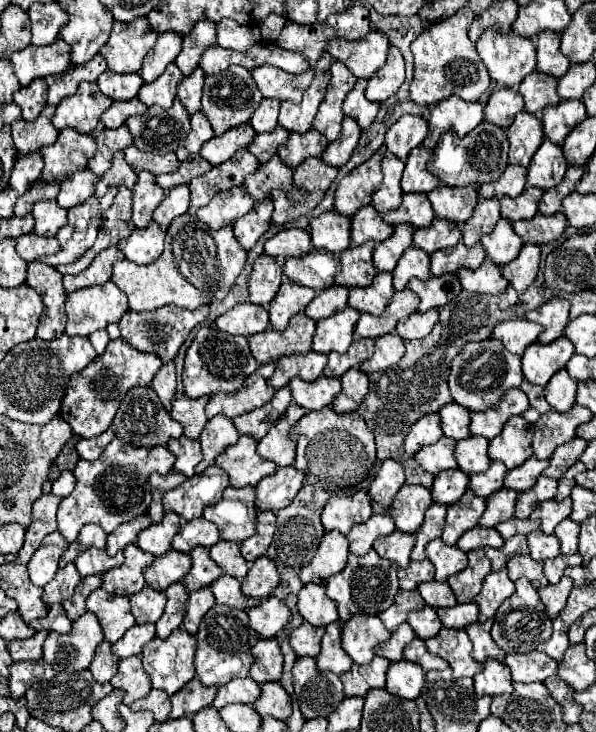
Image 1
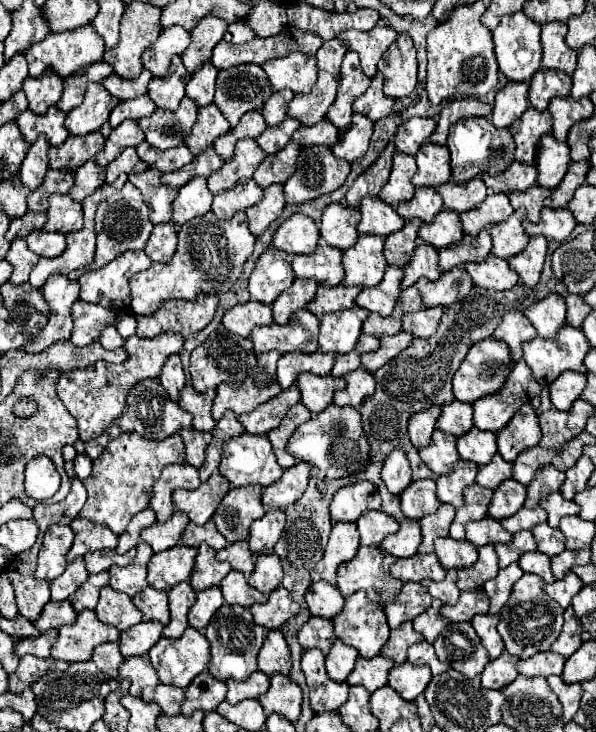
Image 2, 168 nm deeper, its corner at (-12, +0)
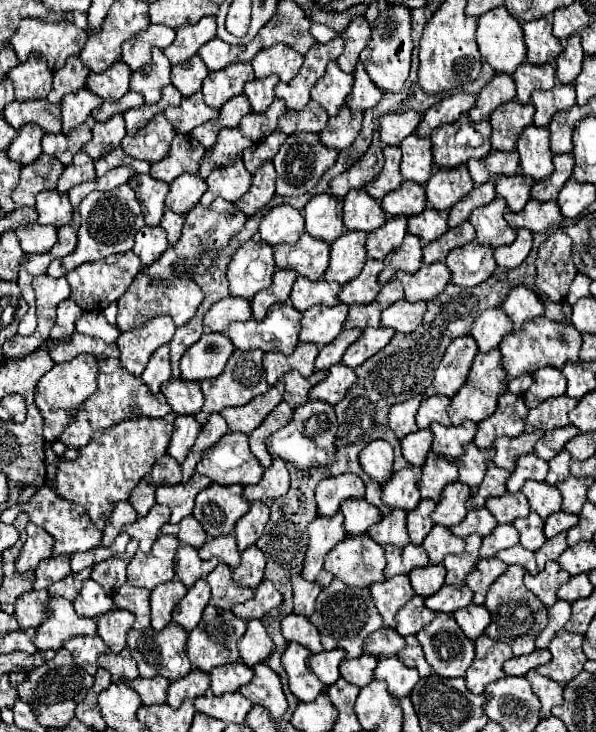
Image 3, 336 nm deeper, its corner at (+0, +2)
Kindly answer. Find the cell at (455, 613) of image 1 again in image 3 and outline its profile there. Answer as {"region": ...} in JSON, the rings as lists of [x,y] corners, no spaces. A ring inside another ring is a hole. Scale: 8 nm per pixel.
{"region":[[[442,586],[440,592],[426,598],[426,606],[434,612],[452,614],[458,608],[466,608],[472,604],[474,592],[468,586]]]}

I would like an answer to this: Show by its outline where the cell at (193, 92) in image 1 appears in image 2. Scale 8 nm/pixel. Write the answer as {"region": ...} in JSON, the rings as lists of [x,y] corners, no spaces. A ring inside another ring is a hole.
{"region":[[[204,62],[200,70],[192,74],[192,78],[186,84],[186,96],[192,98],[198,106],[206,106],[214,100],[214,82],[216,82],[218,70],[212,62]]]}

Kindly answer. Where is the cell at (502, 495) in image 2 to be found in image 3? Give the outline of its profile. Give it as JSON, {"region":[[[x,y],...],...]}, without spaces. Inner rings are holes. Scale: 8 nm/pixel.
{"region":[[[488,462],[488,472],[486,472],[480,488],[470,496],[468,508],[472,508],[472,510],[484,508],[484,502],[488,498],[502,496],[506,492],[506,480],[508,480],[508,476],[510,476],[510,472],[506,472],[504,468],[498,468],[494,462]]]}

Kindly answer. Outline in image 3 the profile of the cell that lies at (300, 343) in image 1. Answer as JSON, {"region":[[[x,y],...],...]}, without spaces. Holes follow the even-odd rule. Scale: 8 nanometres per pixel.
{"region":[[[274,304],[262,322],[234,322],[228,328],[228,336],[238,350],[260,348],[264,352],[278,350],[292,354],[300,330],[300,312],[290,304]]]}

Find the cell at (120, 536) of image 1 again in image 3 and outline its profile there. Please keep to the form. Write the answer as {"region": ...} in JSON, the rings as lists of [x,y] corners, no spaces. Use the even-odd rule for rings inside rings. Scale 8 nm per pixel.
{"region":[[[120,502],[114,506],[108,522],[106,522],[106,528],[104,528],[104,538],[102,538],[102,546],[108,546],[112,544],[112,540],[122,532],[122,526],[124,524],[132,524],[136,522],[138,514],[136,510],[132,508],[130,502]]]}

